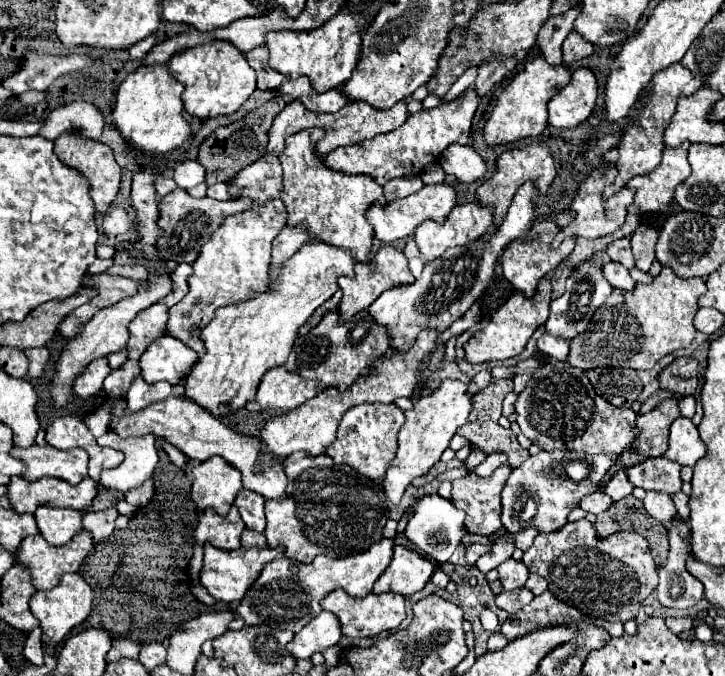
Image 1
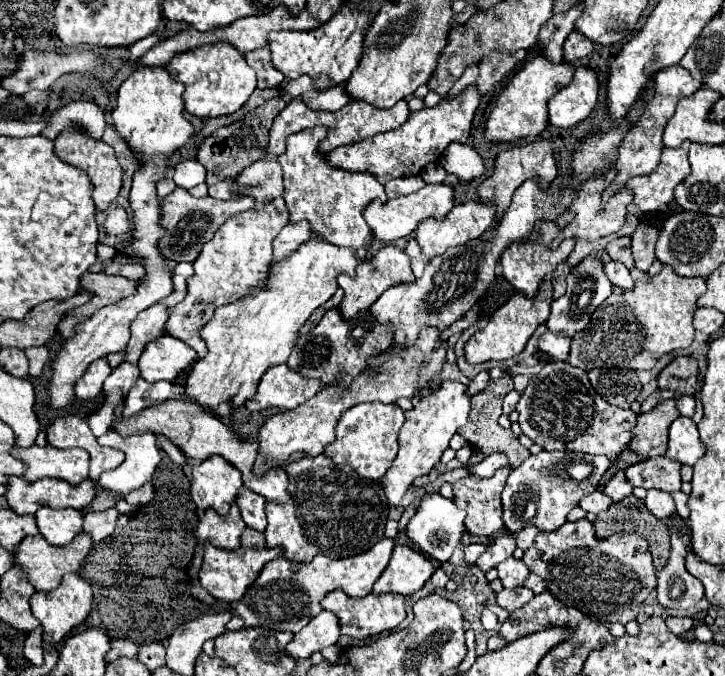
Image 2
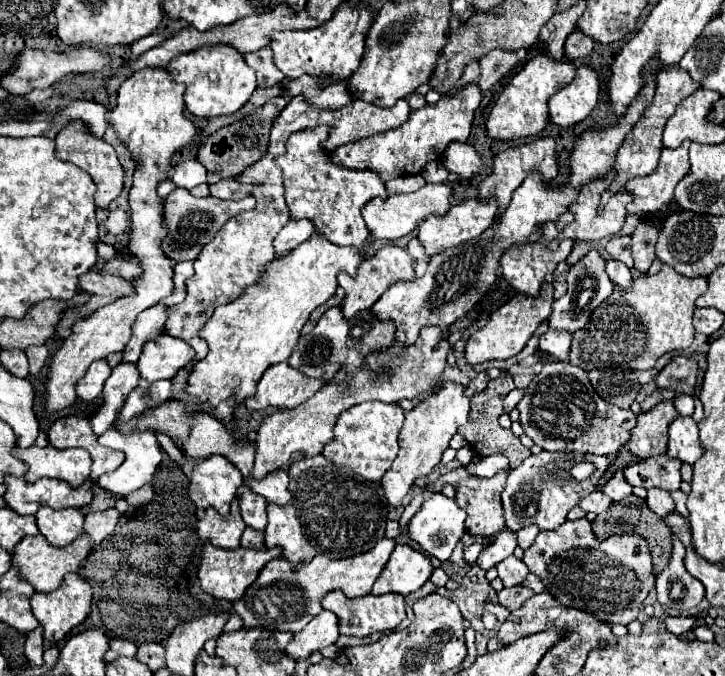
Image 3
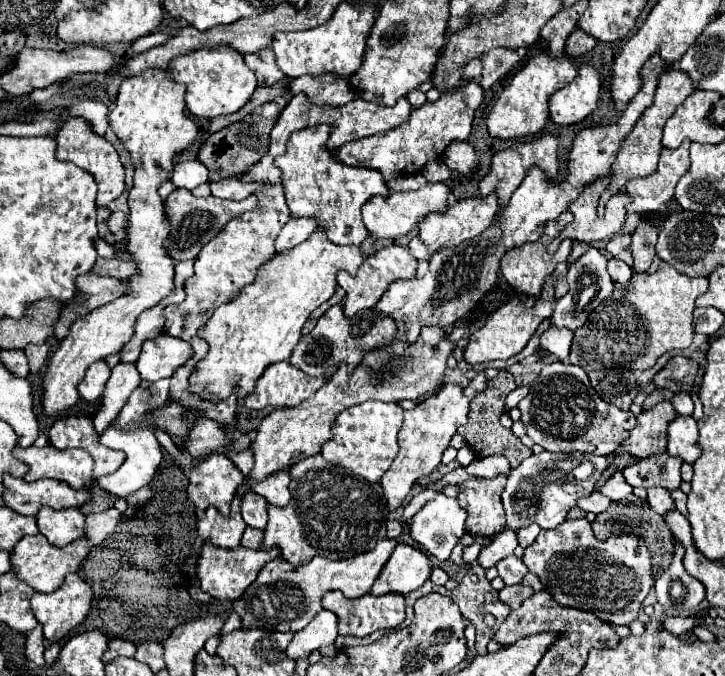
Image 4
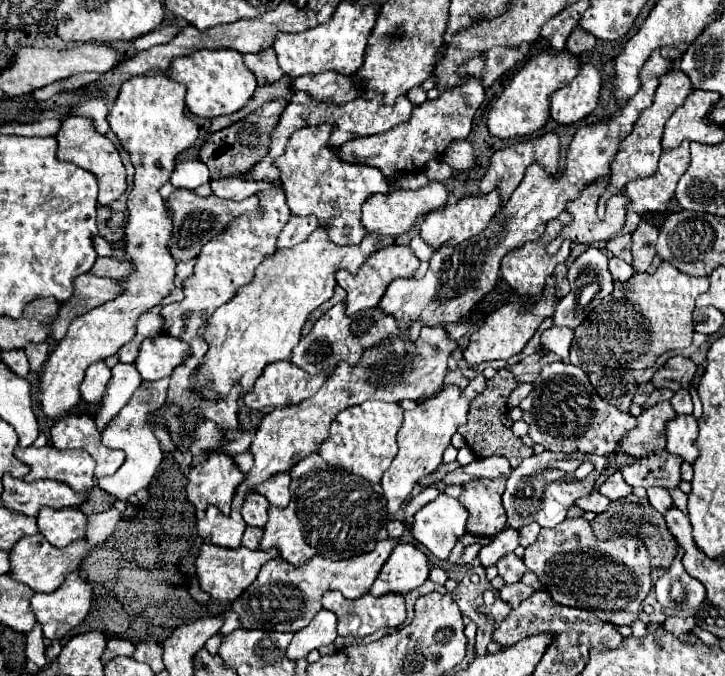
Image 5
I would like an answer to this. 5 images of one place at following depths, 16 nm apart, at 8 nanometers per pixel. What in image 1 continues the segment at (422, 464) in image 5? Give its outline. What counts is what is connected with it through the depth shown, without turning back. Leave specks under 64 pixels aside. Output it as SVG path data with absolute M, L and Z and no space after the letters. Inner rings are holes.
M442 380L442 384L426 396L420 396L412 410L406 410L406 422L398 434L398 454L392 460L390 468L384 476L384 492L392 504L398 504L404 496L406 488L412 484L414 478L428 474L428 470L440 460L442 452L448 448L450 438L456 430L466 424L470 414L470 394L468 386L458 380Z

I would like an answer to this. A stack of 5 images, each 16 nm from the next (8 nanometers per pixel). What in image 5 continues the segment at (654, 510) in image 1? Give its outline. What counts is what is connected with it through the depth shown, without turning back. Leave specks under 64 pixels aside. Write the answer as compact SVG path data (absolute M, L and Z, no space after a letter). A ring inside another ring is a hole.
M658 486L648 488L648 500L660 514L664 514L672 506L672 498L666 488L658 488Z

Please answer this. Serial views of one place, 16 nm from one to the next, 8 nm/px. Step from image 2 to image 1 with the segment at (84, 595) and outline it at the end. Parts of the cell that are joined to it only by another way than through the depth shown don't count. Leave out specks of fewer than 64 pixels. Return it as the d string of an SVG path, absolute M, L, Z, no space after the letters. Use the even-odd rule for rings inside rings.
M64 574L56 588L46 592L40 590L30 598L30 610L40 620L40 626L44 630L44 642L56 646L74 626L82 624L88 618L92 610L92 588L84 578L80 578L80 574Z

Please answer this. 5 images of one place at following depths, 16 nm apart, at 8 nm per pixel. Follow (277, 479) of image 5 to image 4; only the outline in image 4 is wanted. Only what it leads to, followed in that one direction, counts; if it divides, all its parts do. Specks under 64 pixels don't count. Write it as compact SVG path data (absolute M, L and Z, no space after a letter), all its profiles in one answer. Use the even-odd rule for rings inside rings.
M276 472L276 476L270 476L270 480L266 480L264 484L254 484L252 490L262 494L270 504L284 508L290 502L290 476L286 472Z

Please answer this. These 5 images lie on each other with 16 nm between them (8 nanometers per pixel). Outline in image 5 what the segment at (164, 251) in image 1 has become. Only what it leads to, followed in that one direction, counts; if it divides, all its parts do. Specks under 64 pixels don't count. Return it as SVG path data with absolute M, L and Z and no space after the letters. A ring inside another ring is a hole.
M178 188L170 198L168 198L168 208L174 218L174 228L172 228L172 238L168 242L172 256L176 260L190 260L196 258L202 250L202 246L210 240L214 240L220 232L226 230L226 226L236 220L242 214L250 212L260 212L258 196L250 196L242 202L232 202L232 200L222 200L218 196L198 196L194 190L188 188Z

